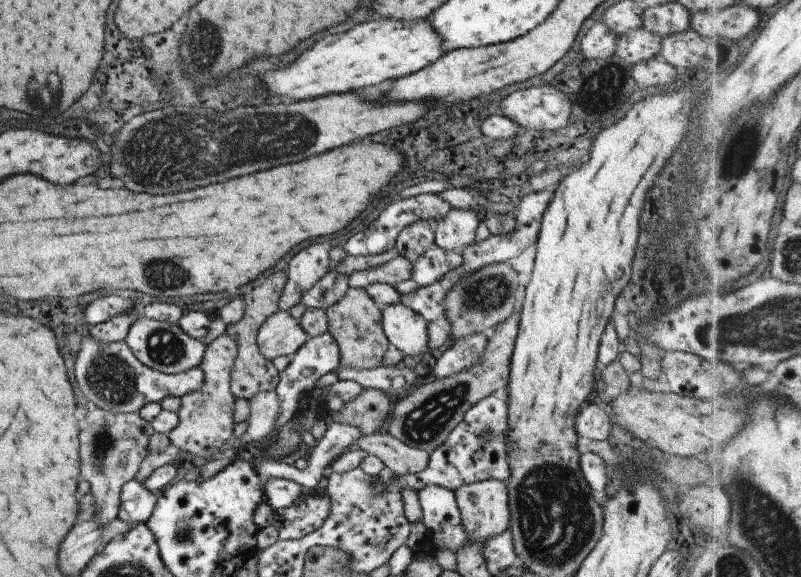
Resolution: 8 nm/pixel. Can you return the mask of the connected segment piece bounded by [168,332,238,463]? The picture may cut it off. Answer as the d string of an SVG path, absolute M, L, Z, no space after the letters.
M222 333L212 340L206 345L205 355L199 366L205 374L202 388L181 397L181 407L177 412L179 421L168 437L172 446L195 462L200 463L222 450L233 438L236 398L231 391L231 372L237 354L237 342L228 333Z

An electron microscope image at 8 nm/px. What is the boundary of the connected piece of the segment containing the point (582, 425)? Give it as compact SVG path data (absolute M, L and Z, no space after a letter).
M588 404L580 410L578 418L576 418L576 430L582 438L588 440L606 440L608 432L612 428L611 413L603 405Z

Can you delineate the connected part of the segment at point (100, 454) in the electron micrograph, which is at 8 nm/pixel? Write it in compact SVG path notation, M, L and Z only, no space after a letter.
M90 406L86 415L88 428L80 432L80 478L90 482L90 492L95 500L95 521L109 523L119 516L122 487L135 478L141 462L149 455L149 440L155 430L139 413L114 414Z

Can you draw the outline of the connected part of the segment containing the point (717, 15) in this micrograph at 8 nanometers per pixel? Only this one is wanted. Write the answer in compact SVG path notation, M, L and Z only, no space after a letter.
M744 2L721 11L698 11L691 14L691 26L708 38L724 38L727 42L742 40L752 34L762 16L756 8Z

